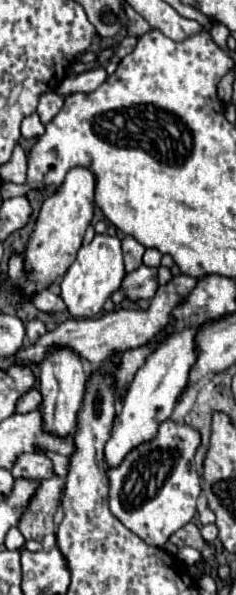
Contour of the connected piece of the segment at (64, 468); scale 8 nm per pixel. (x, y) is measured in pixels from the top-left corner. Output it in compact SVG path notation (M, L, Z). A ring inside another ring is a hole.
M41 450L41 453L46 454L53 463L54 473L60 477L66 477L68 473L69 457L60 455L58 453Z

